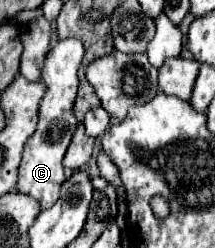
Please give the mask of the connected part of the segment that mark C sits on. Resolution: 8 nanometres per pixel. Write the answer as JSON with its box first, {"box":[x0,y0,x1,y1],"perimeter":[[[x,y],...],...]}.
{"box":[16,39,84,209],"perimeter":[[[62,39],[58,45],[50,49],[46,57],[46,69],[42,71],[42,81],[46,83],[46,95],[40,103],[40,121],[36,133],[28,139],[20,163],[20,179],[16,191],[34,197],[42,209],[56,203],[60,195],[60,185],[66,179],[62,171],[64,153],[78,129],[78,119],[74,115],[74,101],[78,93],[78,69],[84,57],[82,41],[78,39]]]}

